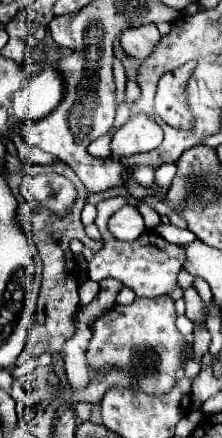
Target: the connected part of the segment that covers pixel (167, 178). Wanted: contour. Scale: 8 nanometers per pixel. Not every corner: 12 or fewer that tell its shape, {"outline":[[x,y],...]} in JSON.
{"outline":[[163,164],[155,172],[161,192],[167,192],[177,174],[175,164]]}

